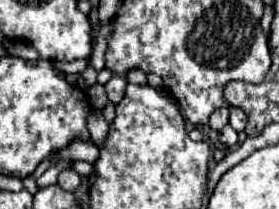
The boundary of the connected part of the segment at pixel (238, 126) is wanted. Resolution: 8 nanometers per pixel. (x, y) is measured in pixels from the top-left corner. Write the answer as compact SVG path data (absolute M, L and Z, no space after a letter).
M230 107L230 125L240 133L246 127L246 113L238 107Z

